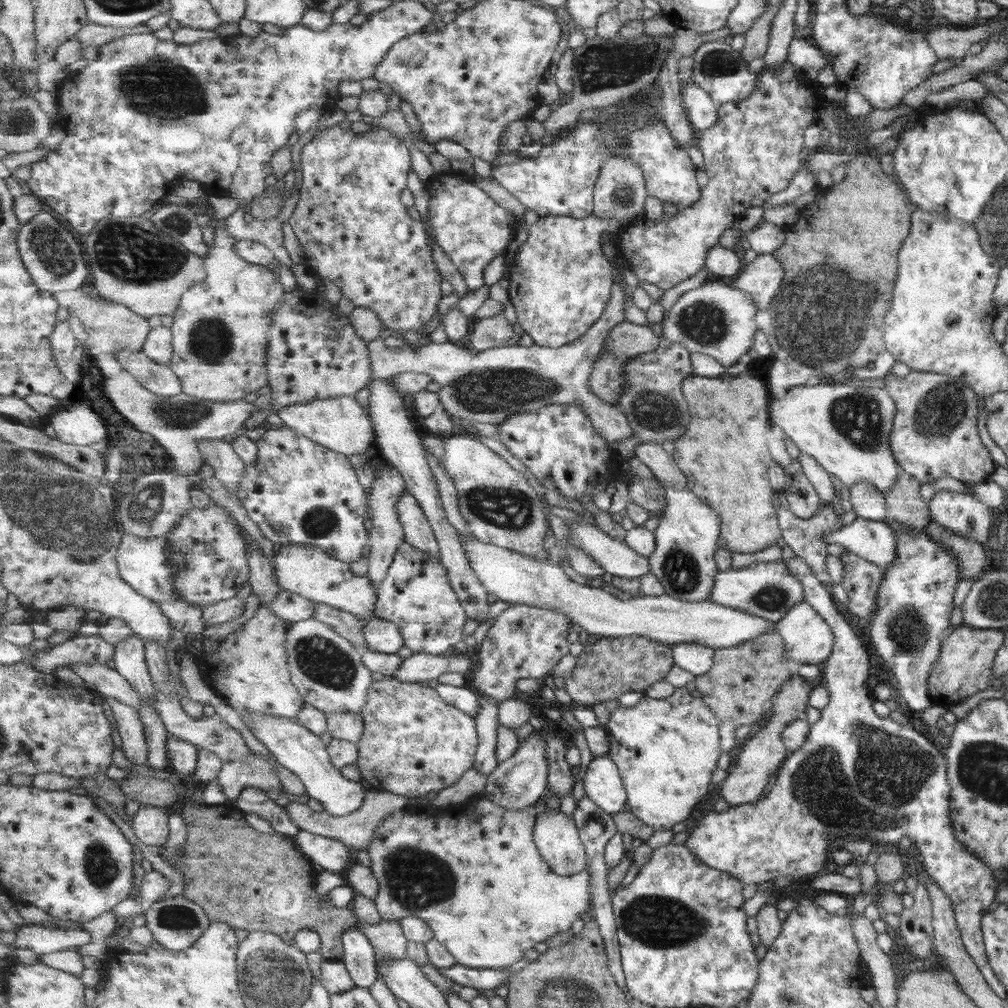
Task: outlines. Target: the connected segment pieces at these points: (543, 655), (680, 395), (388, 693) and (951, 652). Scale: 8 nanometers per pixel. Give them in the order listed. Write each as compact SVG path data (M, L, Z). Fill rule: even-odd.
M509 603L509 607L495 618L480 644L477 650L480 660L467 679L467 685L497 706L510 700L519 688L519 680L533 678L542 681L552 674L559 660L569 654L571 642L567 640L567 634L573 623L557 610Z
M663 337L657 350L629 358L624 372L630 387L618 400L618 407L635 428L635 436L643 442L656 442L660 445L665 440L675 442L680 439L685 426L690 422L689 405L681 384L687 377L695 375L689 349Z
M385 676L384 679L371 685L367 695L367 705L362 709L362 716L364 734L362 740L357 743L359 748L357 766L361 778L369 782L372 788L419 798L429 792L438 792L453 786L469 768L474 768L479 745L475 718L448 704L435 689L429 686L401 682Z
M959 624L940 642L939 656L927 676L927 695L932 705L948 708L962 702L976 692L992 686L991 667L996 650L1002 645L1003 631L991 628L973 628Z

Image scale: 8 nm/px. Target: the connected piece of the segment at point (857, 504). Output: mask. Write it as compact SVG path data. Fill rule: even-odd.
M869 483L852 484L849 487L849 504L857 517L881 521L885 518L885 497Z

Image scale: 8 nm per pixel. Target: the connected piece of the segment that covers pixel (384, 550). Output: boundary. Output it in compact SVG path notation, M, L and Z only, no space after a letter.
M384 459L384 465L377 475L376 482L372 484L372 491L368 495L369 517L372 520L372 528L369 538L370 545L370 569L368 577L374 580L374 585L379 591L380 584L387 578L389 567L393 564L394 556L402 542L406 541L404 526L397 514L397 503L402 494L407 490L405 478L397 471L397 468Z

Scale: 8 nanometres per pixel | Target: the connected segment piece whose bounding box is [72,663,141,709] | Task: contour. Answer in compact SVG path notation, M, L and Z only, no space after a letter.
M77 663L73 665L72 671L83 680L87 688L101 695L111 696L133 709L141 709L141 698L116 669L109 668L105 663Z

